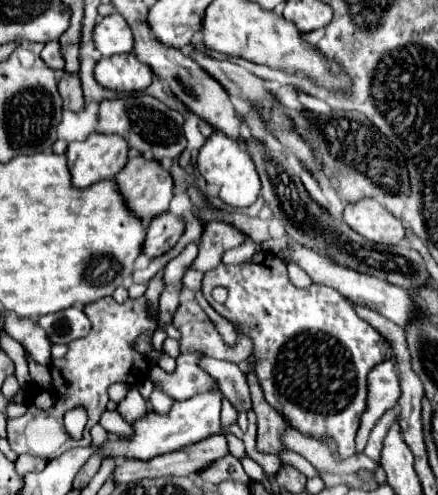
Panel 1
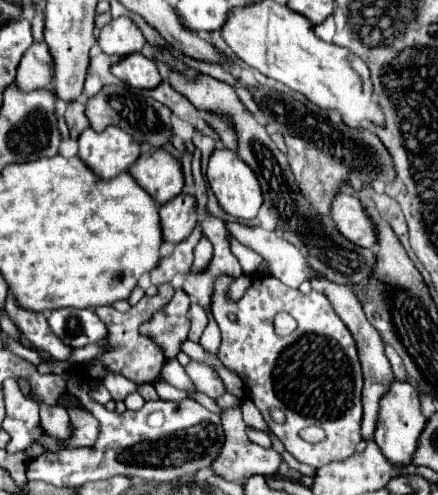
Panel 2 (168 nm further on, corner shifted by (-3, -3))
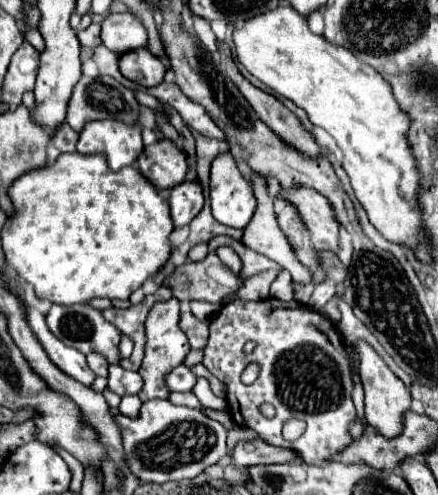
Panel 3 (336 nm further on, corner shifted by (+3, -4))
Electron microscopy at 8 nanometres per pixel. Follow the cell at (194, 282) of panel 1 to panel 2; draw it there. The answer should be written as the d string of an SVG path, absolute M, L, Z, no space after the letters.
M202 235L202 239L198 241L196 249L194 249L194 265L192 265L192 273L202 273L206 271L206 267L212 261L212 243L208 241L206 235Z

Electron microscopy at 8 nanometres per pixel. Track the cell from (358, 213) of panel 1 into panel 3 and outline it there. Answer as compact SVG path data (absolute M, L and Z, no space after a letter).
M296 186L290 192L280 188L278 198L288 200L302 218L304 226L312 236L312 246L316 250L338 252L338 232L340 224L334 220L330 202L308 186Z

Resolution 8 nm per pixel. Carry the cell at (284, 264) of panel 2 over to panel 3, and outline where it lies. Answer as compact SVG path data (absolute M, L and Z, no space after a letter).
M282 270L276 276L276 280L272 282L272 286L270 286L270 298L278 298L278 300L284 300L284 302L292 300L292 286L290 286L290 282L292 282L290 274L286 270Z

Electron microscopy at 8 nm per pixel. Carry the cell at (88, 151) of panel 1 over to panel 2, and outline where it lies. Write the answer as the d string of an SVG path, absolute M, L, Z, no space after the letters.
M106 127L102 133L86 129L78 137L78 157L100 177L112 179L130 165L140 155L140 145L120 131L120 127Z

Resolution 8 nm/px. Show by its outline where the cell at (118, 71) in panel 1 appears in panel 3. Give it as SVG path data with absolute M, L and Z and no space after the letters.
M148 48L130 50L120 58L120 72L128 80L132 80L144 88L158 86L164 80L166 70L168 68L164 66L164 62L158 56L154 56Z

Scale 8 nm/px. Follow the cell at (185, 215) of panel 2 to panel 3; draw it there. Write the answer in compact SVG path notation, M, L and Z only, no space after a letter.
M198 180L182 182L170 192L170 216L176 228L190 224L204 206L202 186Z

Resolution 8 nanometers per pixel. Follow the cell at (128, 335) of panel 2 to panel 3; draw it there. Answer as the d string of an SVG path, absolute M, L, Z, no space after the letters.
M164 286L158 288L156 294L150 294L146 296L140 304L136 306L130 306L126 310L120 310L120 308L108 308L104 310L104 316L106 320L114 322L116 328L120 328L122 334L130 336L134 340L134 352L132 352L132 358L128 360L122 360L122 366L126 370L138 370L140 364L142 364L142 358L144 358L144 344L146 344L146 336L144 336L144 320L150 312L150 308L158 302L158 300L170 300L172 298L172 292L166 290Z

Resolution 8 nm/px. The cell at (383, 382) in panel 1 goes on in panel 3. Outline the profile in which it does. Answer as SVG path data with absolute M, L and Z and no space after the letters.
M252 172L252 184L254 184L254 196L258 198L258 208L254 212L254 218L252 222L246 226L246 232L242 236L242 244L246 244L246 248L258 252L258 254L264 254L268 256L270 260L278 262L282 268L286 268L290 274L292 274L292 280L300 282L300 284L308 284L310 282L310 272L306 272L306 268L302 268L298 264L298 260L294 260L294 250L290 250L290 244L286 240L286 236L282 236L282 230L278 228L276 224L276 216L274 216L274 200L270 196L270 190L268 190L268 182L262 174L258 172Z

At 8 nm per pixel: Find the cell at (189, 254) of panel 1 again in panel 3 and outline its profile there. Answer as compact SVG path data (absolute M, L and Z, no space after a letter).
M172 298L168 302L158 302L146 318L146 354L144 354L144 362L138 370L140 376L144 378L144 388L138 394L138 398L142 402L152 400L152 398L168 398L170 396L170 388L166 386L164 378L172 368L181 365L186 354L190 352L190 344L178 326L178 316L180 316L178 300Z

